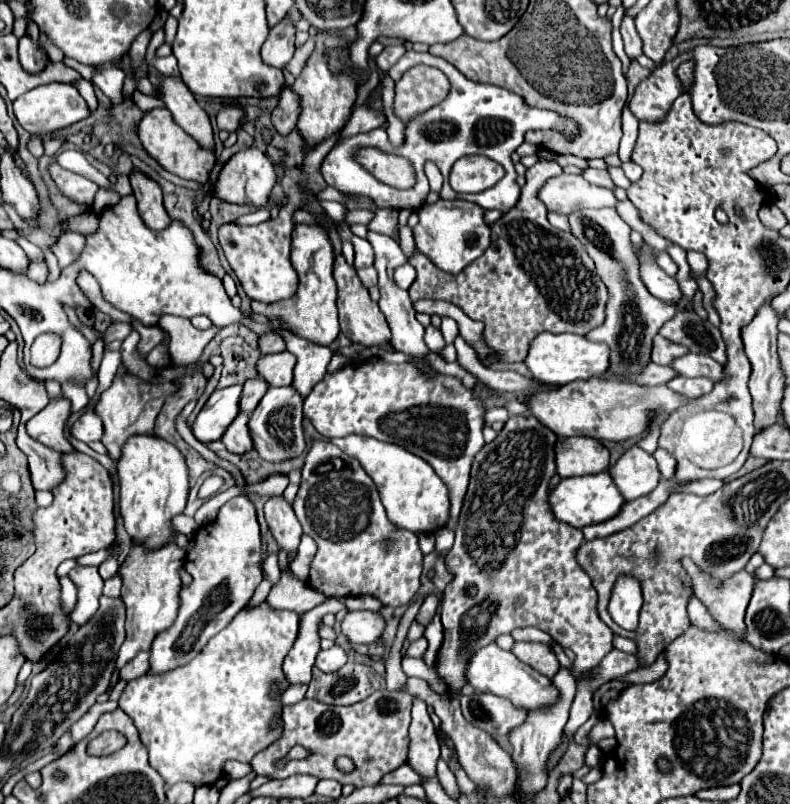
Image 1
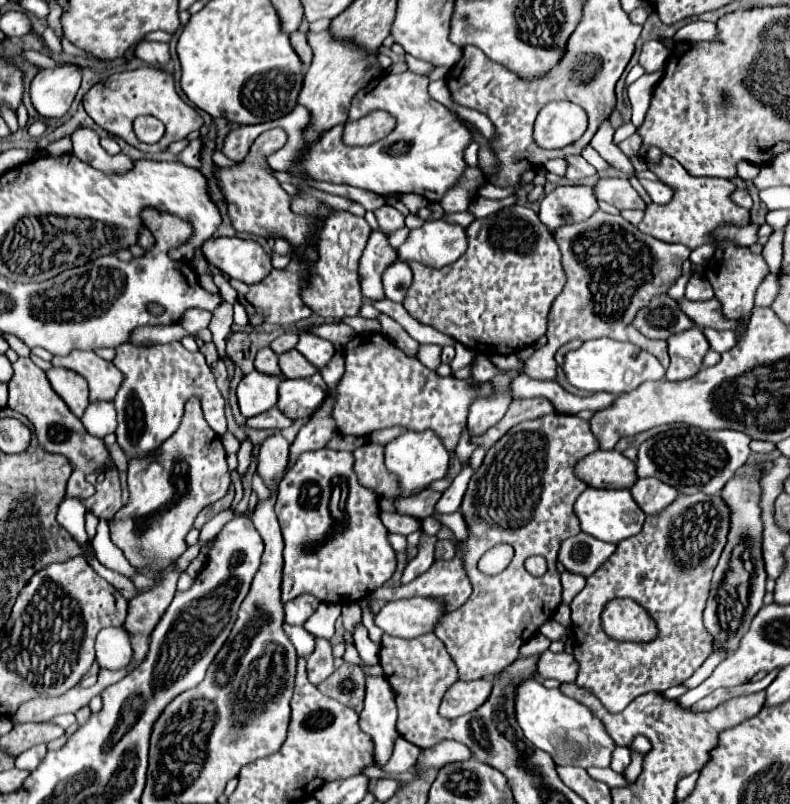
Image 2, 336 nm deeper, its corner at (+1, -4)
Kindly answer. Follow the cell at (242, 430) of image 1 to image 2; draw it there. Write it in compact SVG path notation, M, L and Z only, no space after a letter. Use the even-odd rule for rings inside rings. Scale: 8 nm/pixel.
M277 406L259 414L259 416L253 416L253 418L247 418L247 426L249 428L273 428L273 430L283 430L287 426L291 426L291 418L287 418Z

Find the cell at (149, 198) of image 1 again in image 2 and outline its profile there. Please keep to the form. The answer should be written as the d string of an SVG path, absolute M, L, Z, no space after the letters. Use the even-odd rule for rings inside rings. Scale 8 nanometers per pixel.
M79 126L73 134L73 154L79 160L85 160L87 164L93 164L93 168L99 168L103 172L109 174L117 174L117 172L127 172L129 166L133 166L133 160L125 154L107 154L101 144L99 144L99 136L95 130Z

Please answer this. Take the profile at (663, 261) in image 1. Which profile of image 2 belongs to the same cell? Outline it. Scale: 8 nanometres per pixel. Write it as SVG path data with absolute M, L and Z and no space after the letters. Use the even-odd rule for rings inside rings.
M597 210L579 224L565 224L557 228L553 238L563 254L567 284L549 310L549 342L545 348L535 350L535 354L525 362L525 374L537 380L553 380L557 370L553 356L557 348L575 338L591 340L601 336L633 342L657 356L661 366L667 368L669 354L665 352L665 340L649 340L641 336L631 322L639 308L675 284L675 280L681 276L683 260L689 258L689 248L647 236L621 216L613 216L603 210Z

